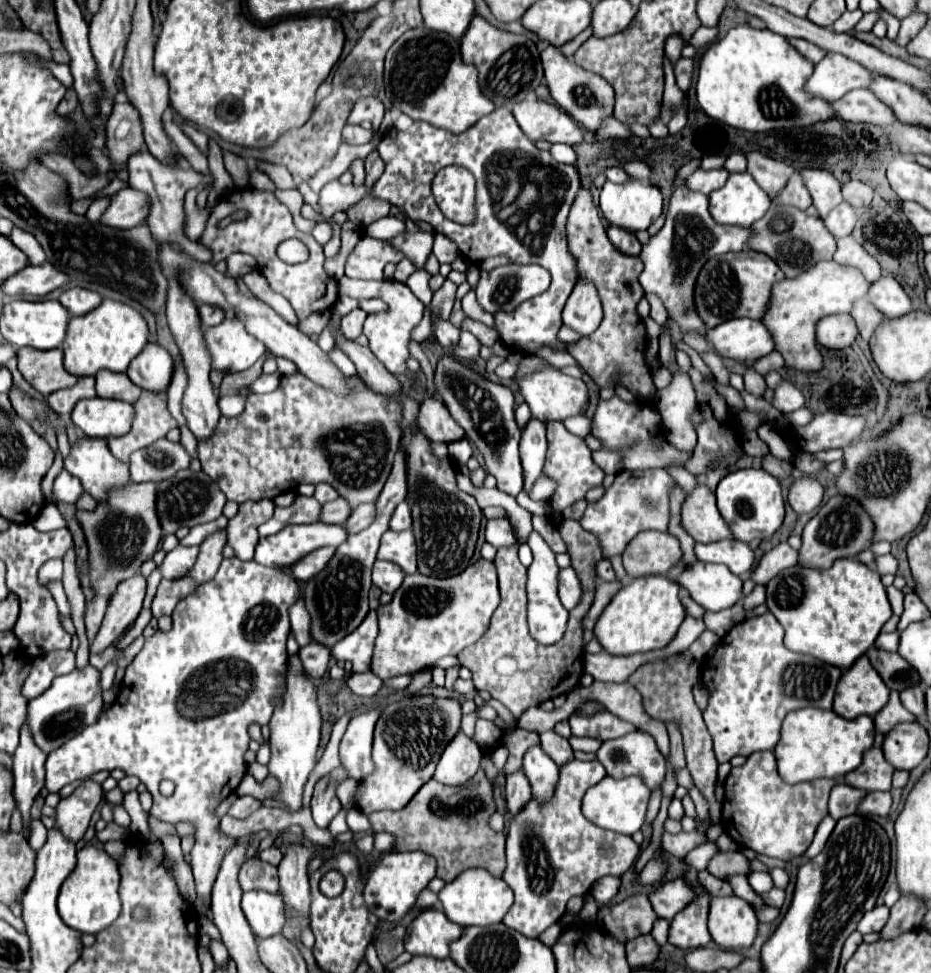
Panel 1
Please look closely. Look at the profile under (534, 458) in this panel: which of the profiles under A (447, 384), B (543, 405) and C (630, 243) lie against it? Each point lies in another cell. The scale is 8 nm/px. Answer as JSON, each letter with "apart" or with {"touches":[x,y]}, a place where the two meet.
{"A":{"touches":[520,461]},"B":{"touches":[539,420]},"C":"apart"}

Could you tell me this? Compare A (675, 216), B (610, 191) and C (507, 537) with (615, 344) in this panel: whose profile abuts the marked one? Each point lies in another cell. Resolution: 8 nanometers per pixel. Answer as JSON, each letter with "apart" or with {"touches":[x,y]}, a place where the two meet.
{"A":{"touches":[639,274]},"B":{"touches":[602,215]},"C":"apart"}

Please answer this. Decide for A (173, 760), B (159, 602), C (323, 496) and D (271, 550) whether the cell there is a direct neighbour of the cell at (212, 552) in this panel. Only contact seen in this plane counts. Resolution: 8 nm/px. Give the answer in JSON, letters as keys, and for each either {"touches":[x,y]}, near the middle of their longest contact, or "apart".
{"A":{"touches":[213,576]},"B":{"touches":[191,580]},"C":"apart","D":"apart"}

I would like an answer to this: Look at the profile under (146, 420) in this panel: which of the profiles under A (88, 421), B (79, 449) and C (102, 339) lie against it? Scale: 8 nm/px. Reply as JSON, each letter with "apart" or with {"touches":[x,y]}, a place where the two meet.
{"A":{"touches":[130,427]},"B":{"touches":[115,456]},"C":"apart"}

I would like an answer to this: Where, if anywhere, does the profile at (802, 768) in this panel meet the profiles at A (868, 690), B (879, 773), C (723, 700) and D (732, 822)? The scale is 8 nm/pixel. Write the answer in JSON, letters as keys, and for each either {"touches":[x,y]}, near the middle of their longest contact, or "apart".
{"A":{"touches":[849,718]},"B":{"touches":[860,763]},"C":{"touches":[793,710]},"D":{"touches":[799,782]}}

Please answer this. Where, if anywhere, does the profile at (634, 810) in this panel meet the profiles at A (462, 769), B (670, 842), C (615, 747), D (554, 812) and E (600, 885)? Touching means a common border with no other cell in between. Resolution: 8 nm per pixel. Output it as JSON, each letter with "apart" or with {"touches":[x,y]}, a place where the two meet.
{"A":"apart","B":"apart","C":{"touches":[631,775]},"D":{"touches":[593,822]},"E":"apart"}

